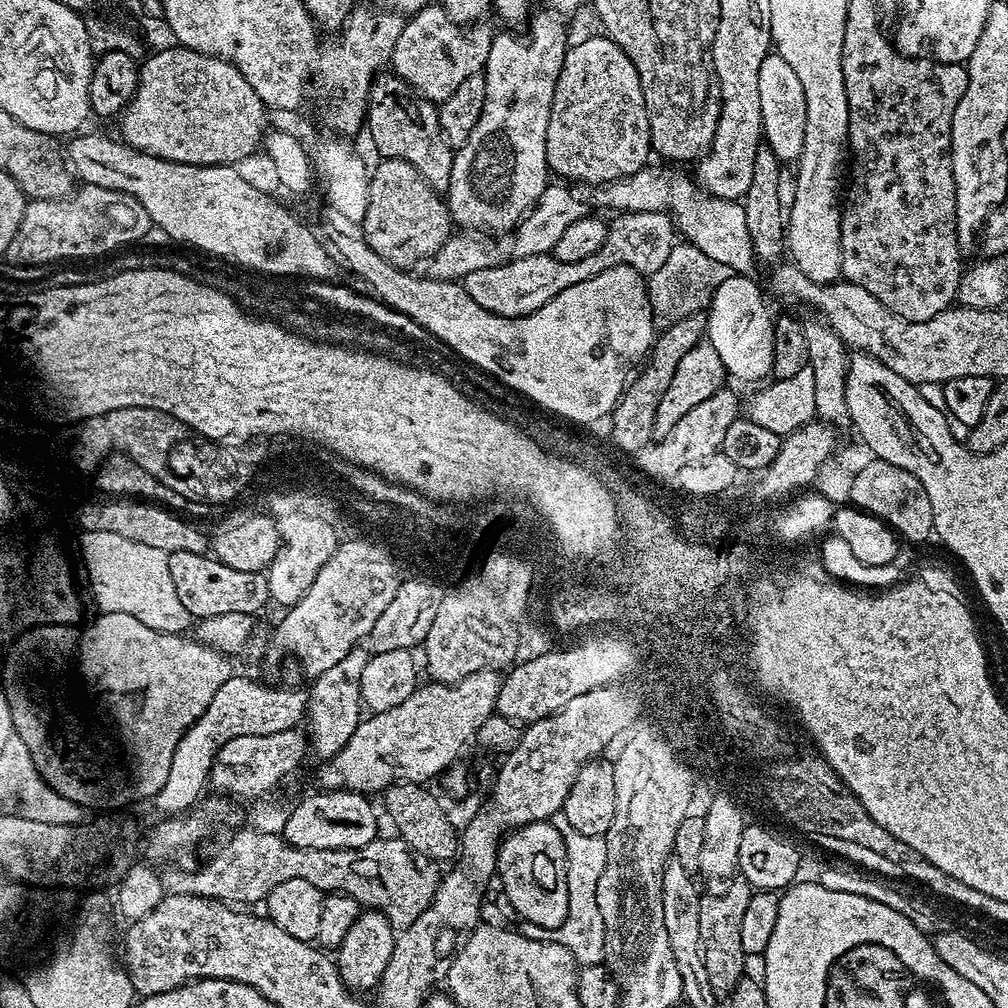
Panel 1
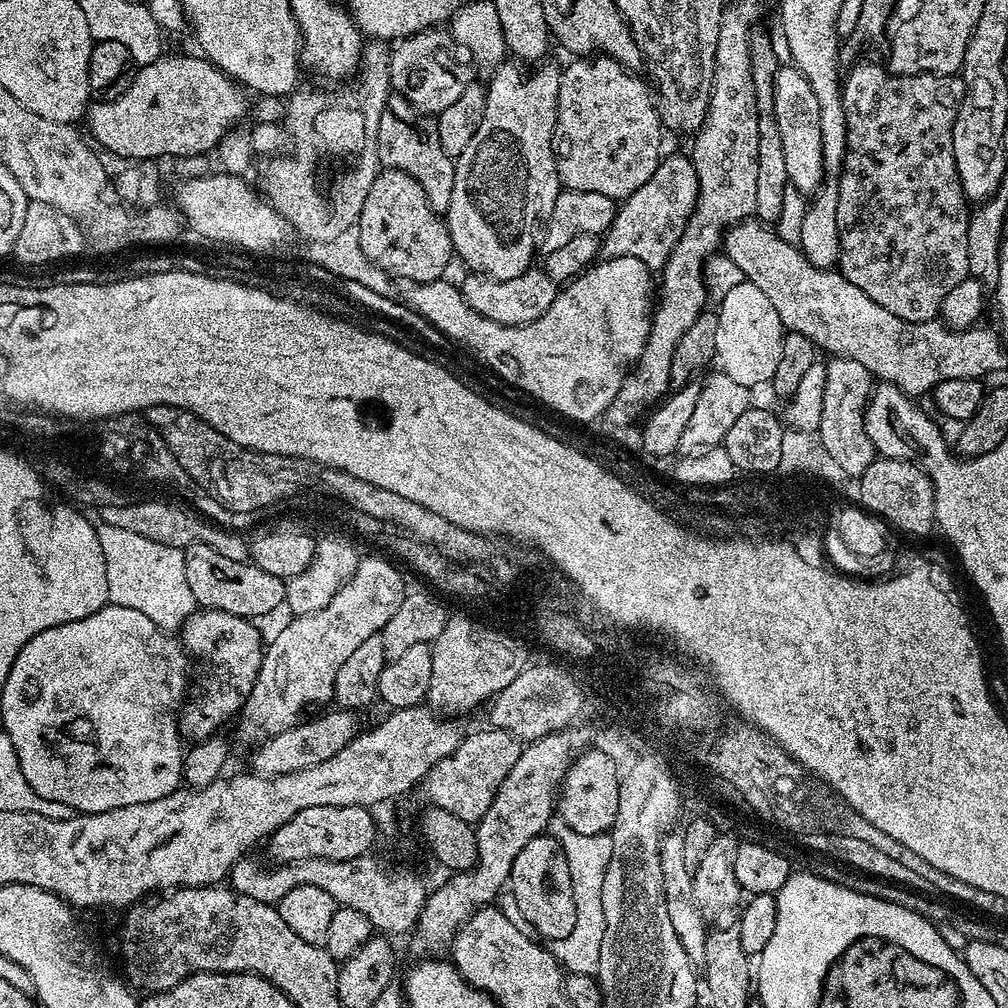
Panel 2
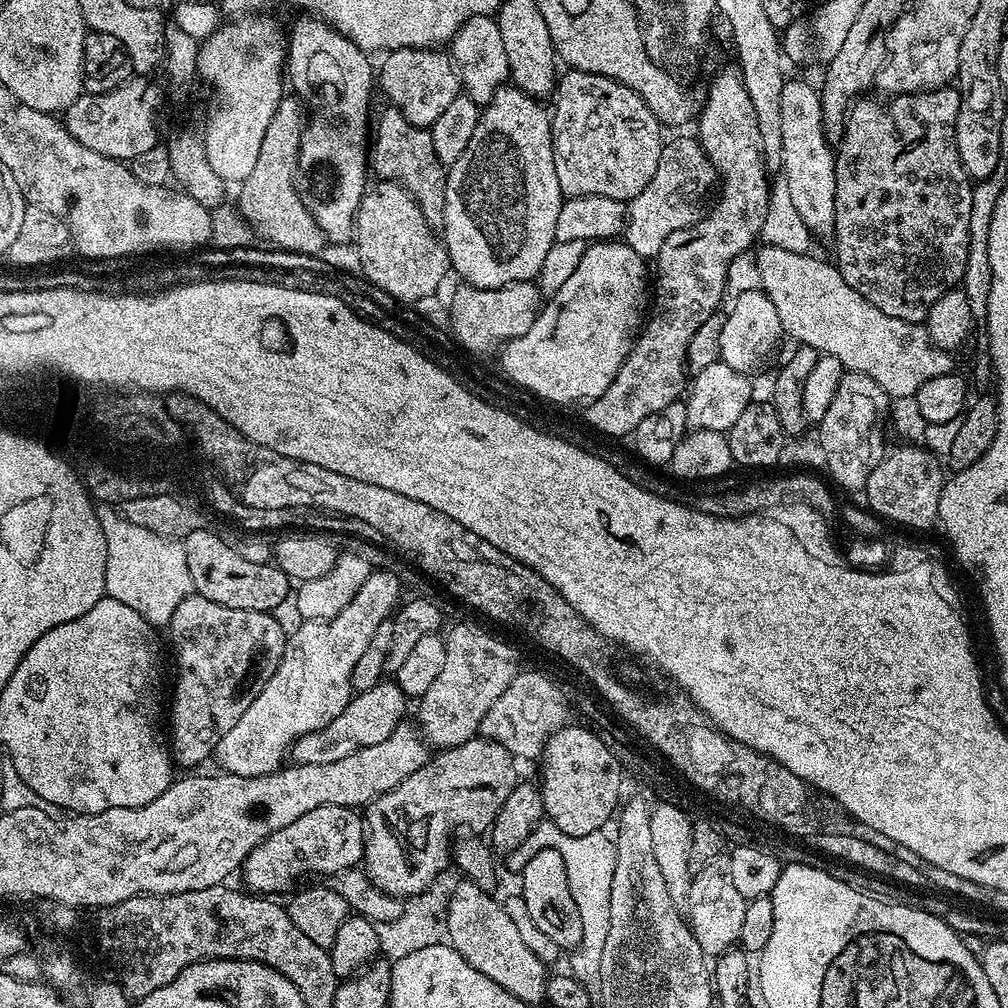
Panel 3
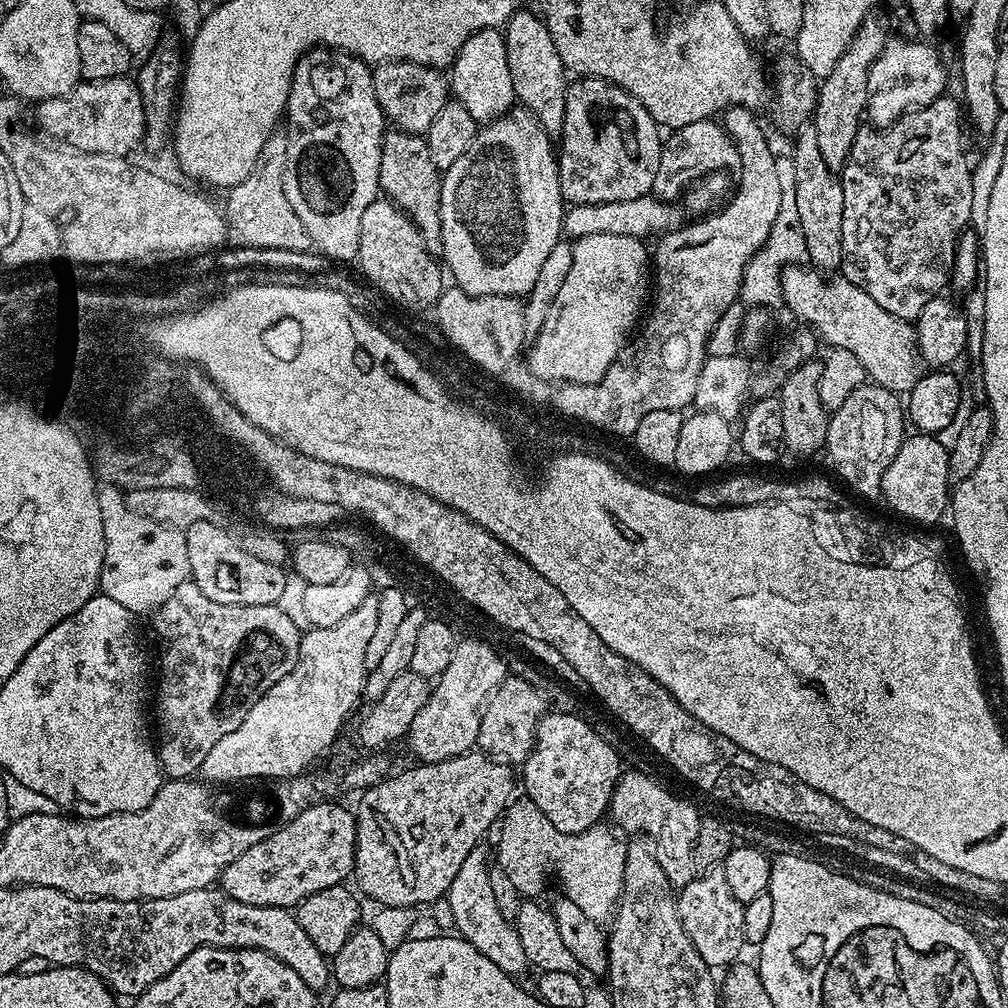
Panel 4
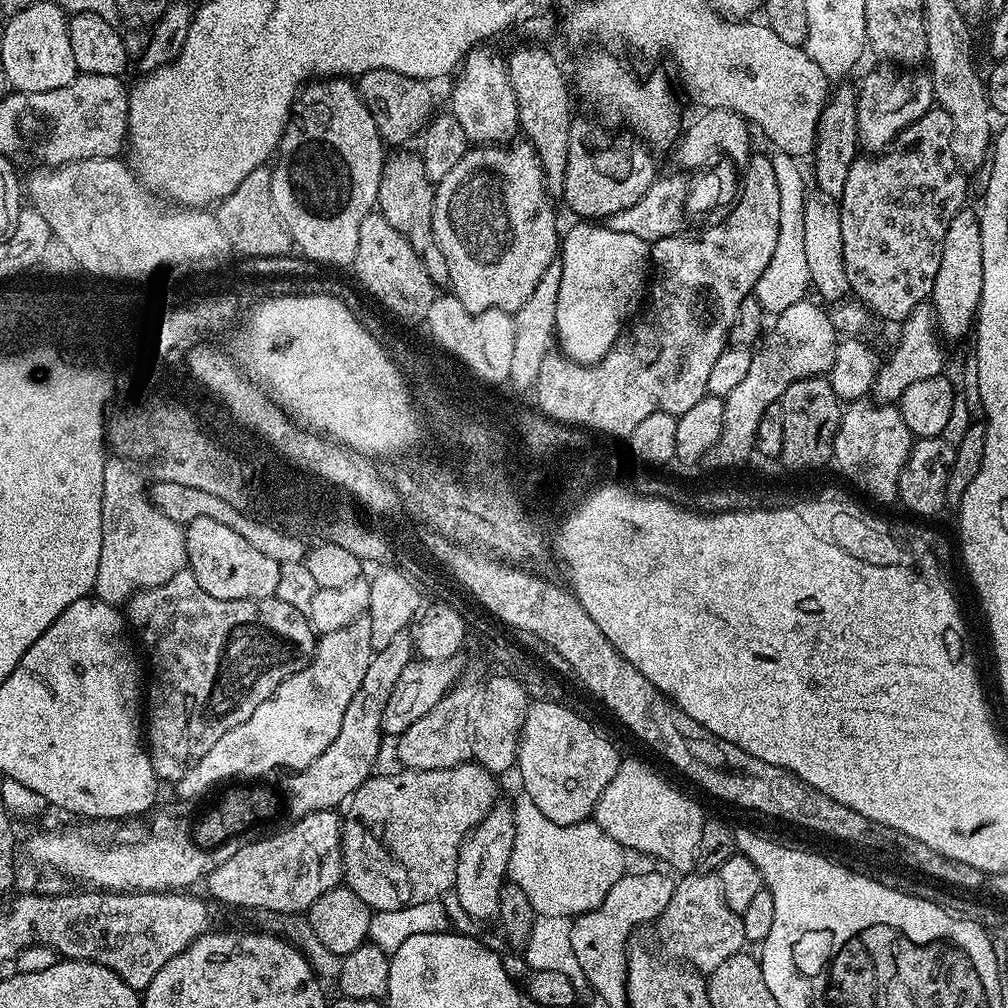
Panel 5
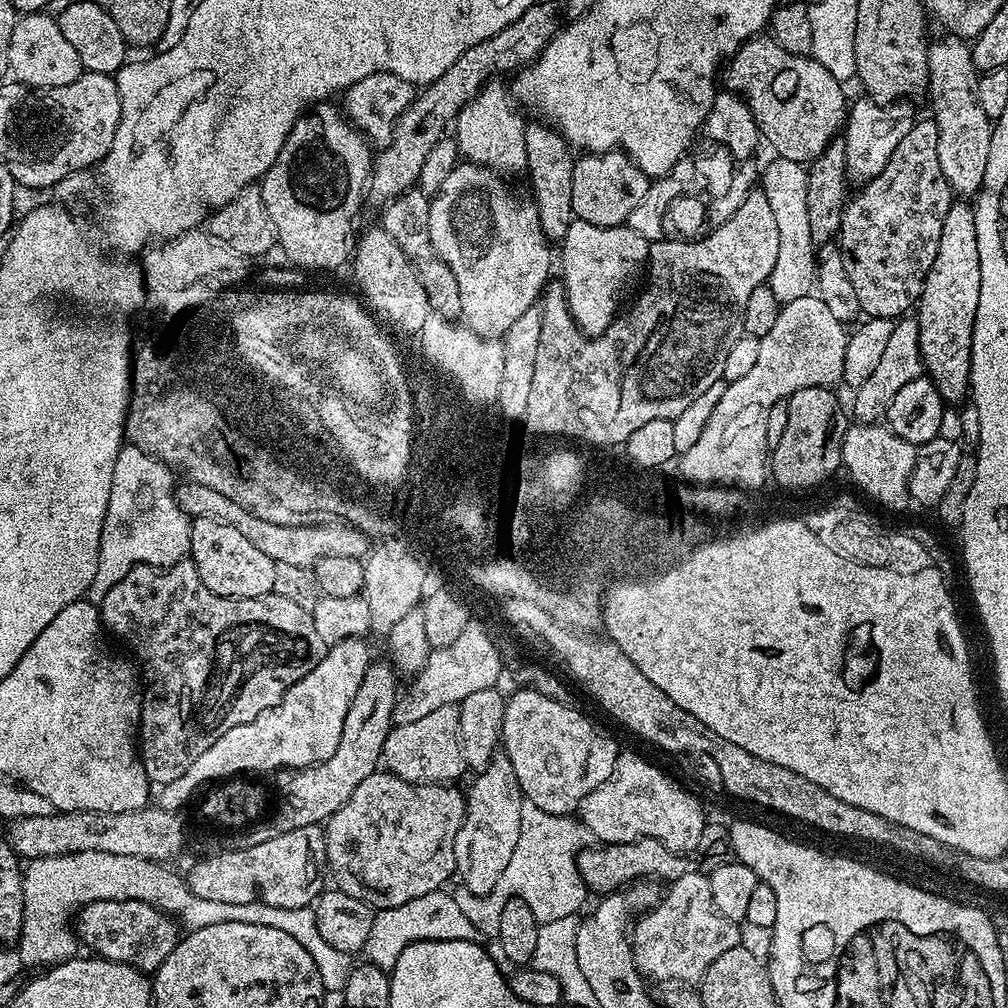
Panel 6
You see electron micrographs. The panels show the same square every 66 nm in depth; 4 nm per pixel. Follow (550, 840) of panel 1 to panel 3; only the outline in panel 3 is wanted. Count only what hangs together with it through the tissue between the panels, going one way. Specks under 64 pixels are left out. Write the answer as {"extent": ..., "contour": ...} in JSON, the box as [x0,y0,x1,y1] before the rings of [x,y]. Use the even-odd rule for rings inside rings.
{"extent":[519,848,582,950],"contour":[[[538,848],[531,854],[533,856],[525,862],[524,873],[520,876],[519,895],[538,928],[550,934],[560,949],[568,950],[576,943],[581,943],[582,918],[578,914],[578,906],[574,906],[574,894],[570,894],[570,882],[566,878],[562,854],[553,848]]]}

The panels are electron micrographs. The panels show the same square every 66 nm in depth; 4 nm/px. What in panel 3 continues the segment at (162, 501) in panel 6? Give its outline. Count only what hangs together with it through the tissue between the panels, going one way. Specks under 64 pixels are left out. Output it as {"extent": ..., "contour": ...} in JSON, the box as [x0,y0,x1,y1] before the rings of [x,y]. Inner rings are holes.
{"extent":[96,506,193,625],"contour":[[[112,506],[97,507],[96,517],[106,538],[105,593],[142,614],[149,624],[167,625],[178,602],[193,591],[183,543],[170,536],[154,534],[154,530],[145,530],[143,526],[134,526],[134,522],[127,520]]]}

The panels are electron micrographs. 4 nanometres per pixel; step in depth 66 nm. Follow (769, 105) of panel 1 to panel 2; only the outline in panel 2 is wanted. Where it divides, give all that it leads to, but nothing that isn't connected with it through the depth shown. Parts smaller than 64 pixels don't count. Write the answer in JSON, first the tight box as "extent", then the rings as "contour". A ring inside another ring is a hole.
{"extent":[772,66,825,194],"contour":[[[795,66],[787,67],[776,69],[772,113],[778,122],[778,134],[782,137],[789,185],[802,193],[815,194],[820,191],[825,177],[818,98],[814,98],[814,90],[810,90],[810,82],[806,82],[804,75]]]}

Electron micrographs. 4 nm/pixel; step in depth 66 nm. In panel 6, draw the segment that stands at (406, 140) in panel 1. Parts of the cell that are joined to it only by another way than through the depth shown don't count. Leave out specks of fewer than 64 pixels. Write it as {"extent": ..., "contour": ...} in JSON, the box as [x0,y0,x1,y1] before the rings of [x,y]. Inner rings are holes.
{"extent":[378,186,461,321],"contour":[[[413,186],[383,205],[384,213],[381,214],[378,224],[386,230],[386,234],[390,234],[390,238],[394,238],[394,242],[398,242],[402,254],[414,268],[414,274],[418,274],[418,282],[422,282],[422,290],[426,290],[429,309],[437,316],[455,321],[460,316],[461,306],[458,282],[430,242],[429,203],[429,197],[423,196],[419,187]]]}

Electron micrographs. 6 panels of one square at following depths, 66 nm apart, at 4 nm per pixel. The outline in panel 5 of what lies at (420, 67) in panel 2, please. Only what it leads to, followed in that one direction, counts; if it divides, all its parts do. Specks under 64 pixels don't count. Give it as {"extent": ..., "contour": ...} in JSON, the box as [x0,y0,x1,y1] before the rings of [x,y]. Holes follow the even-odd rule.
{"extent":[358,70,433,146],"contour":[[[370,70],[364,76],[359,77],[358,87],[360,97],[364,100],[364,105],[370,110],[374,118],[374,126],[378,128],[378,134],[385,145],[404,146],[412,135],[419,133],[427,125],[433,115],[432,109],[432,88],[433,85],[426,80],[410,78],[406,74],[398,74],[394,70]]]}

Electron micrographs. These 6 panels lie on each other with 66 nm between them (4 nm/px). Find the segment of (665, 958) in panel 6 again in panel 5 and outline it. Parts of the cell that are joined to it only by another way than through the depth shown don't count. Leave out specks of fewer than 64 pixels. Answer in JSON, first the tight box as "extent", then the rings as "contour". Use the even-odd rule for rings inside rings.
{"extent":[658,871,746,974],"contour":[[[693,871],[691,874],[681,875],[676,880],[674,898],[670,898],[670,906],[666,906],[666,910],[660,913],[658,924],[664,927],[664,932],[668,935],[673,950],[680,955],[677,957],[683,958],[701,974],[709,974],[716,967],[721,966],[726,958],[738,954],[746,944],[740,913],[730,910],[730,906],[726,906],[720,877],[710,872]]]}

